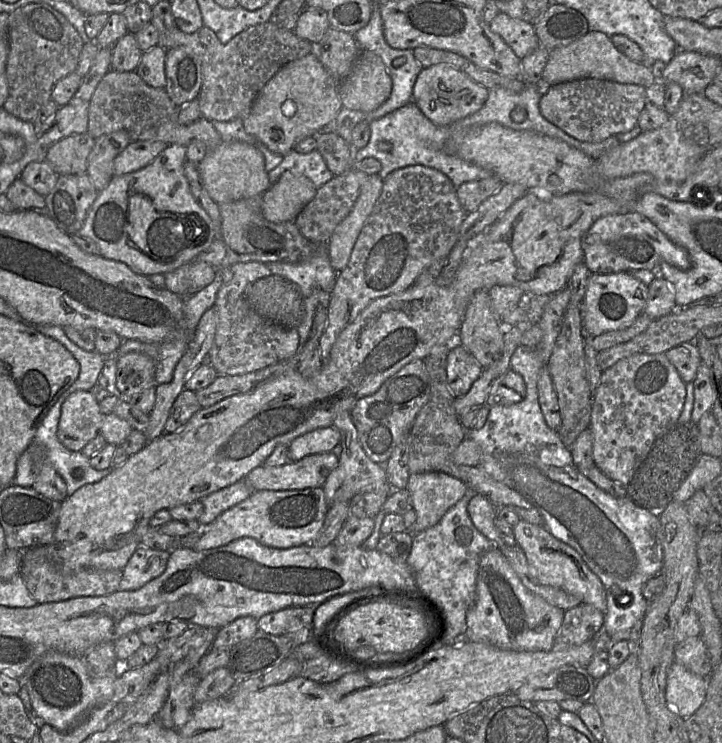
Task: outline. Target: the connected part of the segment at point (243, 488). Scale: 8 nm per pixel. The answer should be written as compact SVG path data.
M242 479L205 496L200 500L204 510L198 521L202 526L209 525L220 514L248 498L253 492L246 480Z

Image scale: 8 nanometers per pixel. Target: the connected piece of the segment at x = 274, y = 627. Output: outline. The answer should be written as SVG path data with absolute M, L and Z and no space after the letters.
M296 606L265 614L257 622L260 631L279 636L311 627L313 616L314 606Z

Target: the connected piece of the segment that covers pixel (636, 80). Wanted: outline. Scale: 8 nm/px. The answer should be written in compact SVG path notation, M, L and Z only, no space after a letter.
M592 30L568 45L553 49L549 54L542 74L544 87L581 78L596 78L624 84L637 84L646 88L655 82L650 67L644 63L630 60L615 47L609 36L603 32Z

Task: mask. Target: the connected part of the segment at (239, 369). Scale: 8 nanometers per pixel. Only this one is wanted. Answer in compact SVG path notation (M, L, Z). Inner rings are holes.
M260 261L238 262L229 266L233 278L217 292L215 309L218 322L207 362L218 375L238 375L253 372L291 358L301 348L297 328L284 327L264 319L248 303L244 291L248 284L269 276L272 272Z

